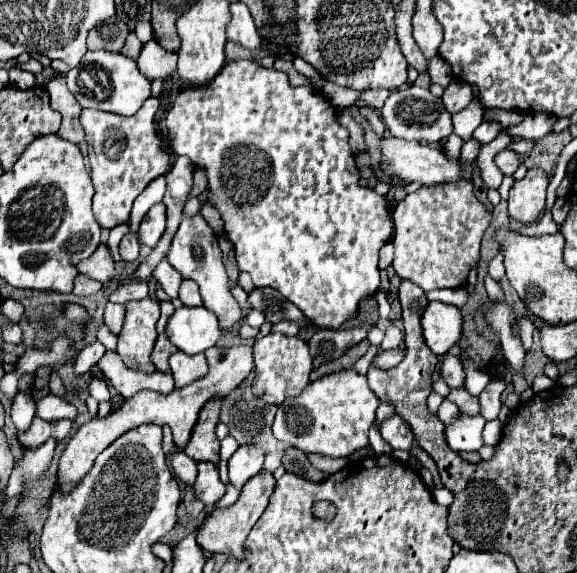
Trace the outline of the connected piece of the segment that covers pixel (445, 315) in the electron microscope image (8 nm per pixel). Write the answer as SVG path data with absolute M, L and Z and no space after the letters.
M430 301L420 317L426 345L440 357L462 337L462 315L458 307Z

